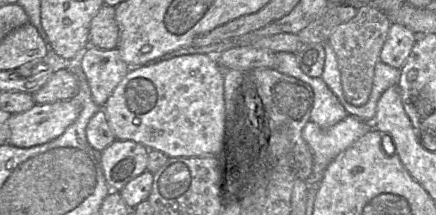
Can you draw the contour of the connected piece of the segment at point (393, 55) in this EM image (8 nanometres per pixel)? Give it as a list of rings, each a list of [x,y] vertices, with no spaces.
[[[391,23],[386,41],[381,49],[380,60],[401,69],[417,40],[417,35],[404,25]]]

